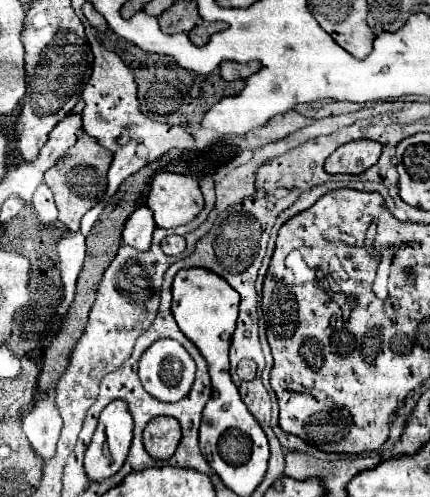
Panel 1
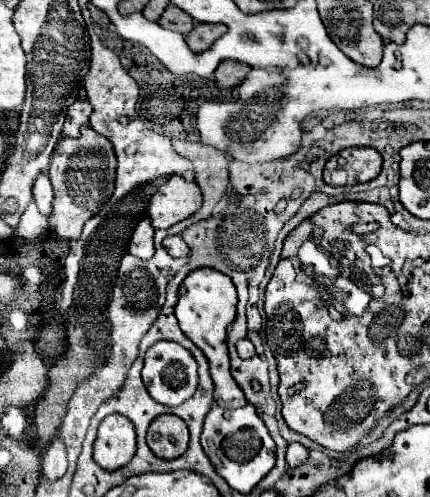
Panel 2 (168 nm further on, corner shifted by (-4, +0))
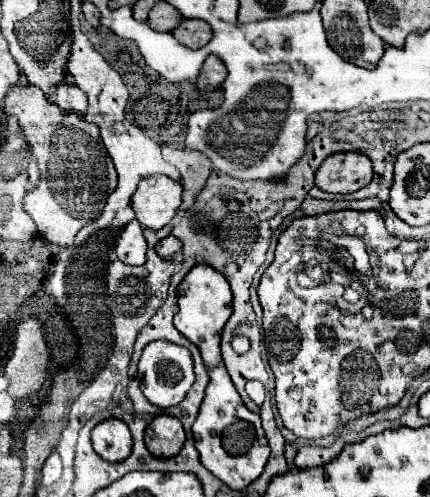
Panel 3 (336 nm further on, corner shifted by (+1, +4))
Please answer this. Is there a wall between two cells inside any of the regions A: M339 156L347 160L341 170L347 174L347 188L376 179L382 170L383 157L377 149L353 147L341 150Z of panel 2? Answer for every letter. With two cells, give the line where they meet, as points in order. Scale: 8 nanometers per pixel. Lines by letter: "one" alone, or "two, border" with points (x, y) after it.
A: one

